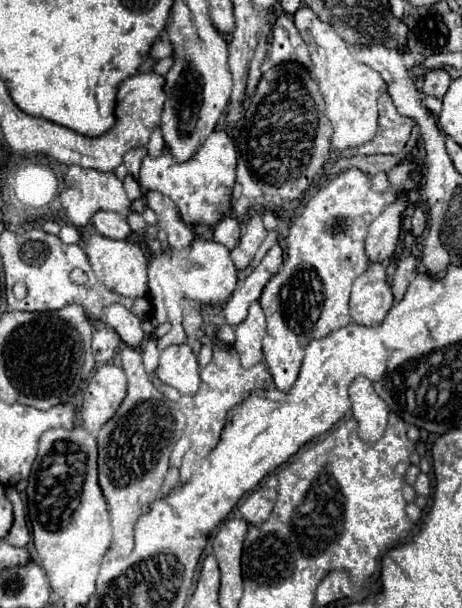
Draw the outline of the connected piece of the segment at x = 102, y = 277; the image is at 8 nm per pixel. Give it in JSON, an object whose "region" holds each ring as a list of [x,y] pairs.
{"region":[[[91,234],[85,242],[85,252],[89,258],[89,264],[99,278],[101,284],[105,284],[109,290],[127,296],[127,298],[143,298],[149,294],[147,286],[147,256],[141,250],[141,246],[127,242],[127,240],[111,240],[101,234]]]}

